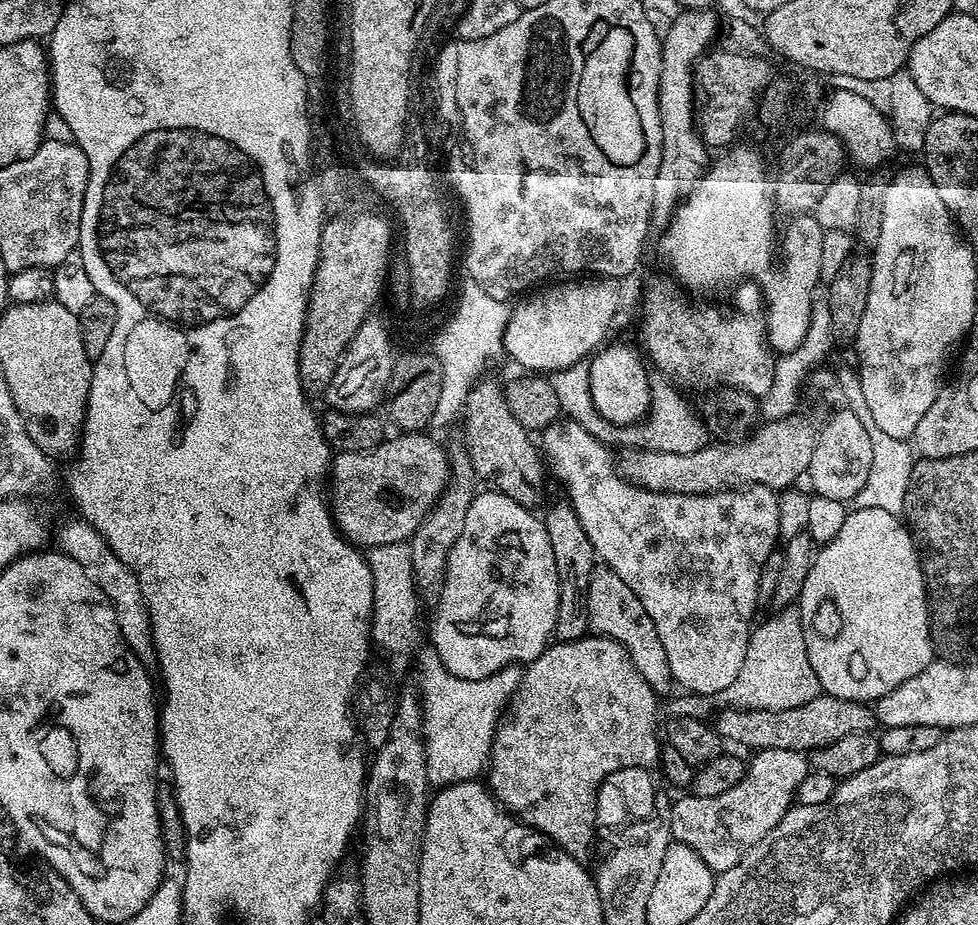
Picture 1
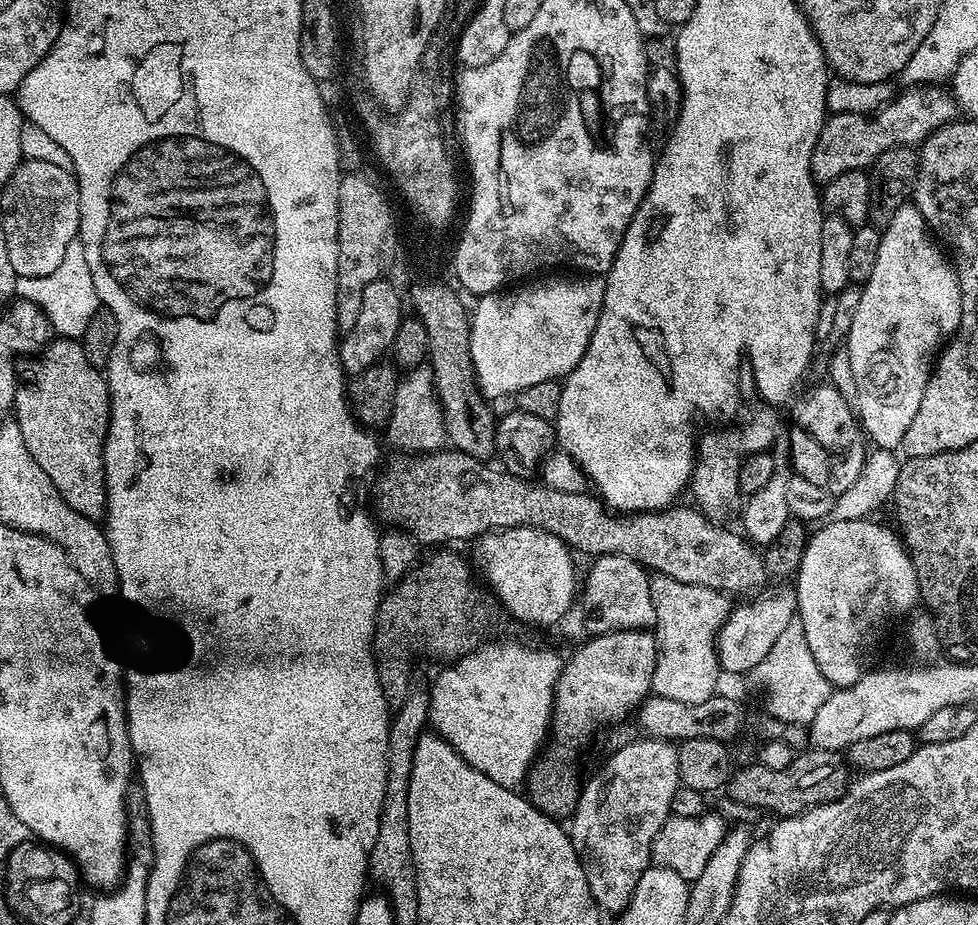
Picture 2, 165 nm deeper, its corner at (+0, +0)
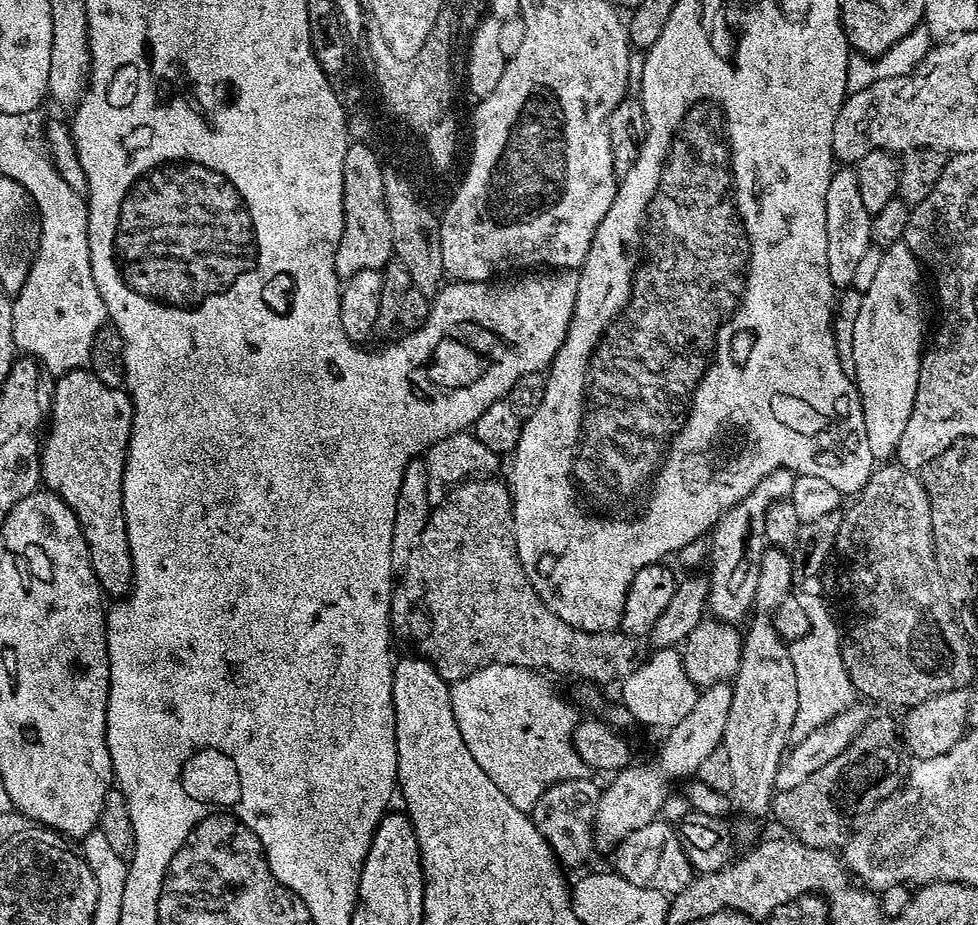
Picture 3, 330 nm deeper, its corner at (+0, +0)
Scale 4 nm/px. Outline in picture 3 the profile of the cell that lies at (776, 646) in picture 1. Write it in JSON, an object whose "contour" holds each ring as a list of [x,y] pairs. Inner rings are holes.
{"contour":[[[797,591],[795,598],[802,602],[802,610],[806,610],[810,630],[802,634],[802,638],[788,644],[790,660],[794,662],[794,678],[798,678],[798,714],[794,714],[794,726],[790,726],[789,745],[802,742],[802,738],[814,734],[818,726],[822,726],[854,702],[850,674],[846,674],[846,666],[840,653],[842,632],[836,629],[836,620],[832,617],[827,602],[816,592]]]}

